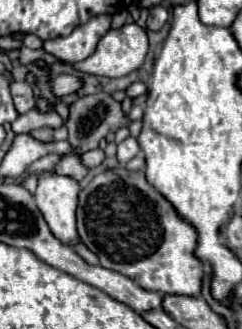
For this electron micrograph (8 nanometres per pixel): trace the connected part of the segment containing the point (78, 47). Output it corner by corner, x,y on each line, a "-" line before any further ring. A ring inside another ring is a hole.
95,16
83,26
77,26
69,36
59,36
53,40
43,42
43,50
53,54
61,62
81,62
85,60
97,46
99,38
109,30
111,16

